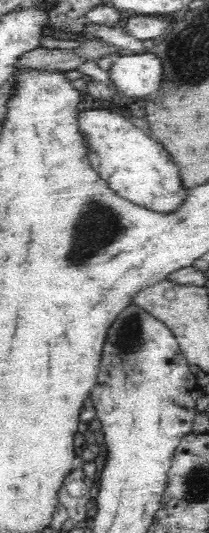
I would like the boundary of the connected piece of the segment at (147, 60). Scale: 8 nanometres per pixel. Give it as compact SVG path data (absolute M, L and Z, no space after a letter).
M146 52L114 57L108 74L119 94L144 98L160 90L162 71L161 60Z

